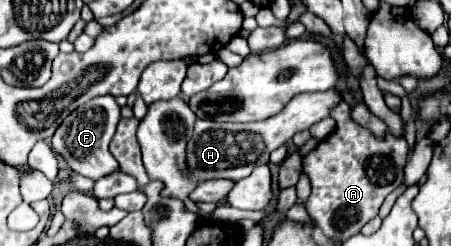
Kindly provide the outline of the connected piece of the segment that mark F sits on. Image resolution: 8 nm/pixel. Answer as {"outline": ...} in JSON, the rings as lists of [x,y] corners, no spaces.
{"outline":[[[111,95],[91,99],[83,107],[75,109],[57,127],[57,131],[53,135],[53,141],[51,141],[51,147],[53,147],[55,153],[59,153],[67,161],[67,165],[73,173],[97,181],[103,175],[111,175],[111,171],[117,171],[117,161],[109,151],[109,141],[115,133],[115,127],[119,123],[119,119],[121,119],[119,105],[115,103],[115,99]]]}

